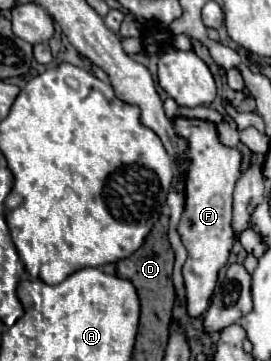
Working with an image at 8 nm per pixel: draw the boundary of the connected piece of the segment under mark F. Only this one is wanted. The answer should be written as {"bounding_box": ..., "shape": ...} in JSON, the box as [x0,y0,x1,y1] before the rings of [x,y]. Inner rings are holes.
{"bounding_box":[173,118,241,316],"shape":[[[173,118],[177,134],[189,142],[189,170],[185,190],[185,210],[179,222],[179,234],[187,248],[187,260],[183,264],[183,280],[187,292],[189,316],[199,316],[207,310],[209,298],[217,284],[217,272],[225,266],[235,234],[231,230],[233,188],[241,178],[241,152],[237,148],[223,146],[217,136],[217,128],[207,120]]]}

